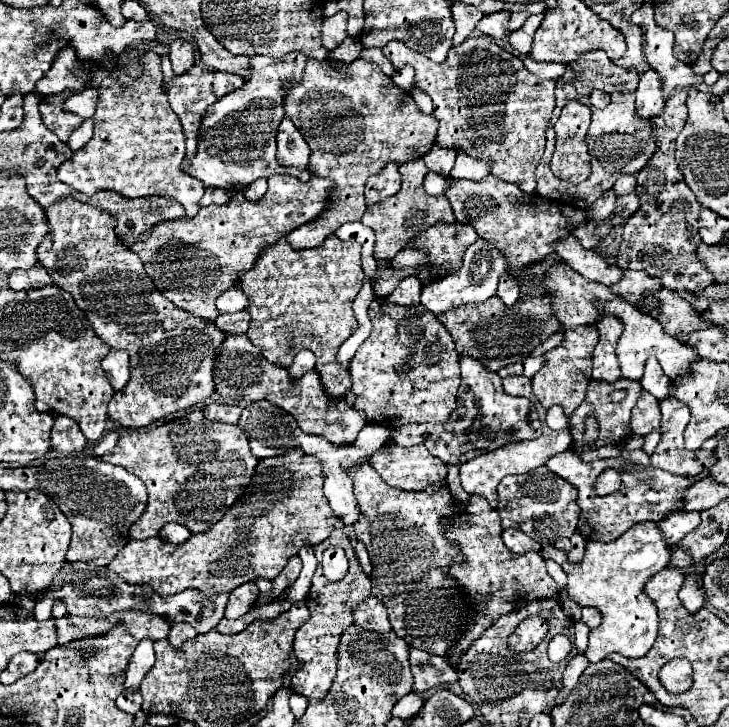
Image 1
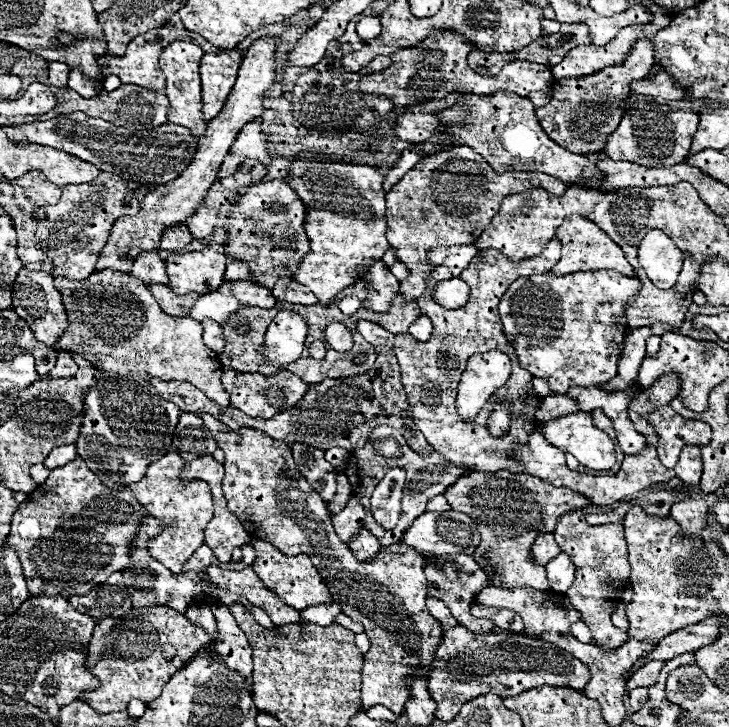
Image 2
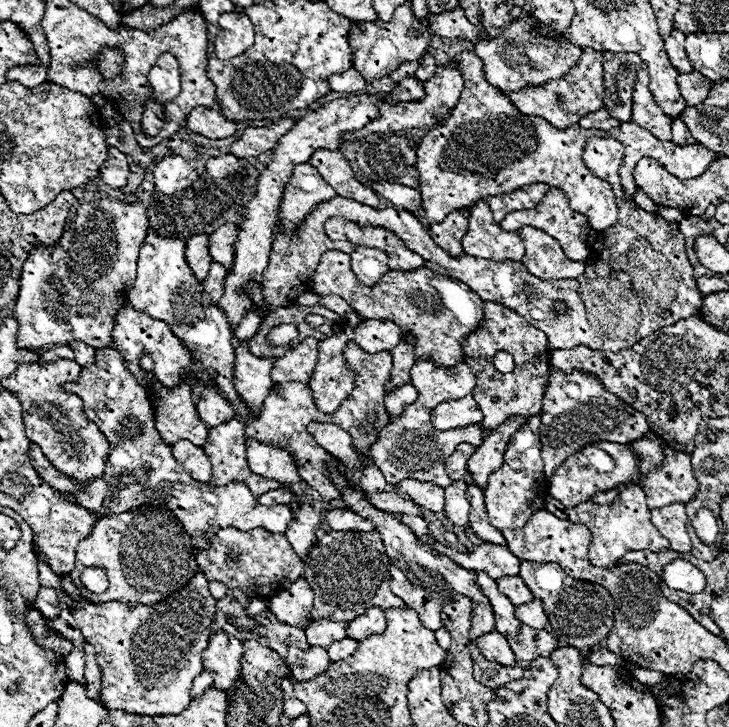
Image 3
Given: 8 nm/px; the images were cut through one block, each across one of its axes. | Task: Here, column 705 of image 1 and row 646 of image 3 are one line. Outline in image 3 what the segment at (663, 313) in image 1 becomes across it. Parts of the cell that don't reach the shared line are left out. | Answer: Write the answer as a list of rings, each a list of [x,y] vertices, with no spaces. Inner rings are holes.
[[[316,620],[304,632],[308,636],[308,644],[310,646],[322,646],[322,648],[328,650],[330,644],[334,644],[336,640],[346,638],[346,622]]]

